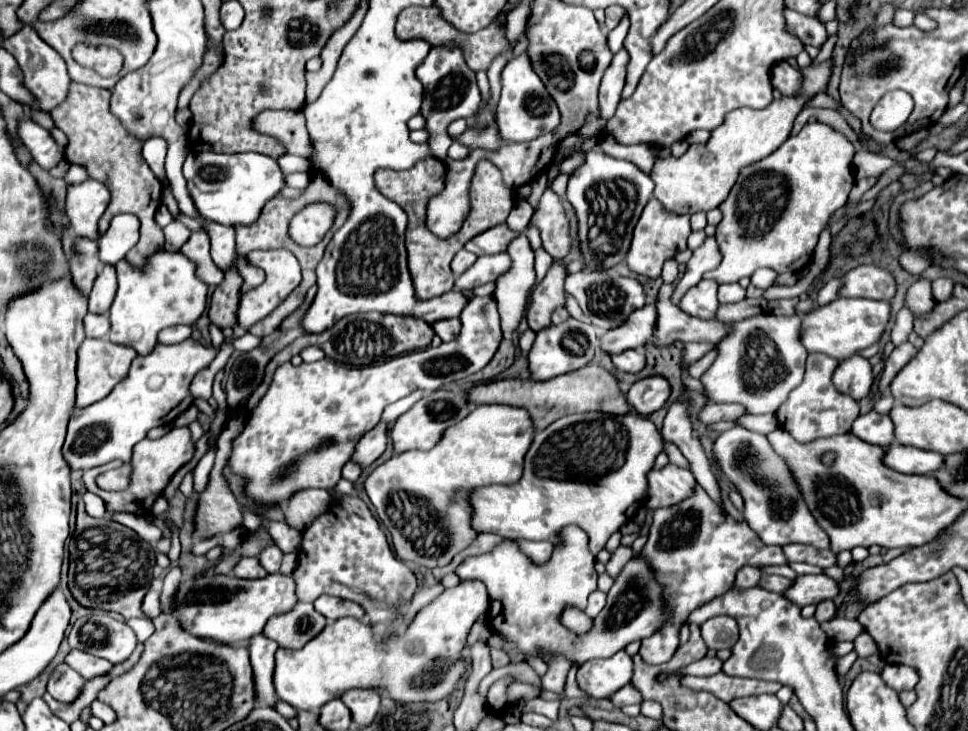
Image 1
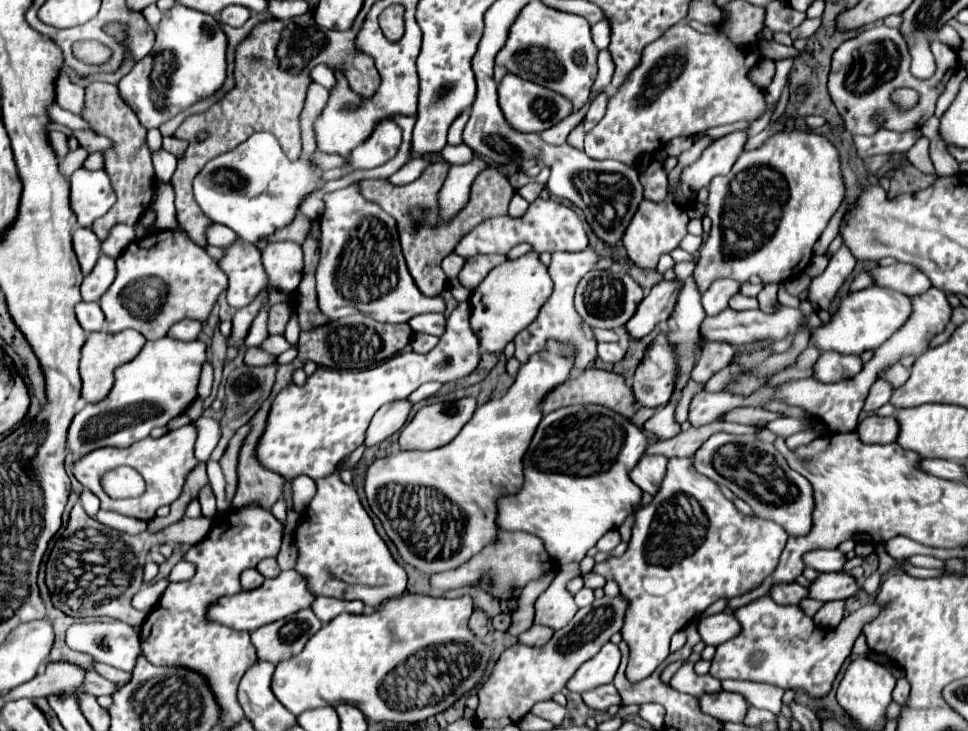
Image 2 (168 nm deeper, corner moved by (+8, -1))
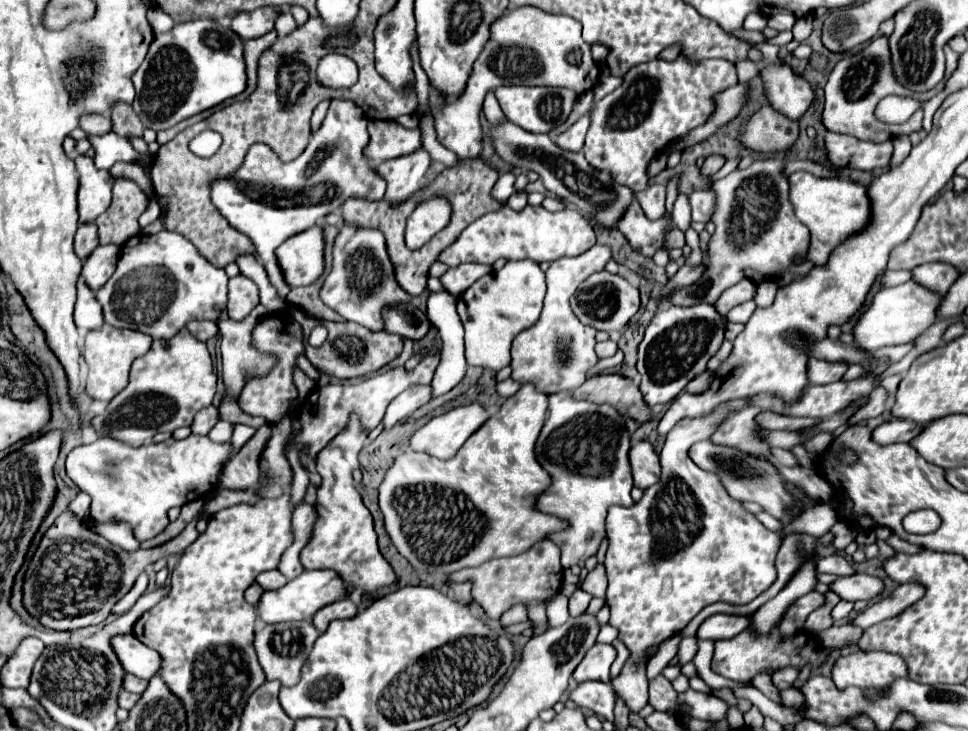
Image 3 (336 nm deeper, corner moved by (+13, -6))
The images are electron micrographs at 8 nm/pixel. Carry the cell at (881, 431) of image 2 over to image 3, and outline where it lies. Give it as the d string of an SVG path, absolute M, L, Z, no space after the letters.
M890 420L880 424L874 430L874 440L880 444L894 444L894 442L910 442L922 432L922 426L910 420Z

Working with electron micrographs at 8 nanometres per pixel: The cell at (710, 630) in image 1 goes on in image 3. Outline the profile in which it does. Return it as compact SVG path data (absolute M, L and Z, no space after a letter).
M714 614L698 628L698 638L726 640L744 632L750 626L748 616L732 616L732 614Z

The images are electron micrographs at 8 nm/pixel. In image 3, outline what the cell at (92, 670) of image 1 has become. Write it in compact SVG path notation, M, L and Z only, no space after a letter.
M126 674L124 688L126 688L128 692L138 692L138 694L142 694L146 686L148 686L148 680L142 680L142 678L134 676L134 674Z

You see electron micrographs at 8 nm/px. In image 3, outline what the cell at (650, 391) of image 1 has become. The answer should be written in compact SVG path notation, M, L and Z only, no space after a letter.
M696 304L690 308L664 306L656 312L638 346L636 366L642 376L640 392L648 406L672 402L690 380L706 370L708 360L722 346L726 322L726 316L718 314L714 304Z

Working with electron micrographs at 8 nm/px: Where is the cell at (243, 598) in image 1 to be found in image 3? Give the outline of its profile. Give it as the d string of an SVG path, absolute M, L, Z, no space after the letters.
M306 570L298 578L290 580L284 588L276 592L264 592L260 604L256 606L256 612L266 624L286 622L286 620L310 620L320 608L338 602L346 596L348 596L346 584L334 570Z

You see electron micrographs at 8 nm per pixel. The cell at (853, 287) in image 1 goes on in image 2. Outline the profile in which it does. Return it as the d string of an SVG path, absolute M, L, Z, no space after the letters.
M895 263L891 267L875 267L869 273L877 287L901 291L903 295L909 295L909 297L921 295L931 287L929 279L921 271L905 263Z

